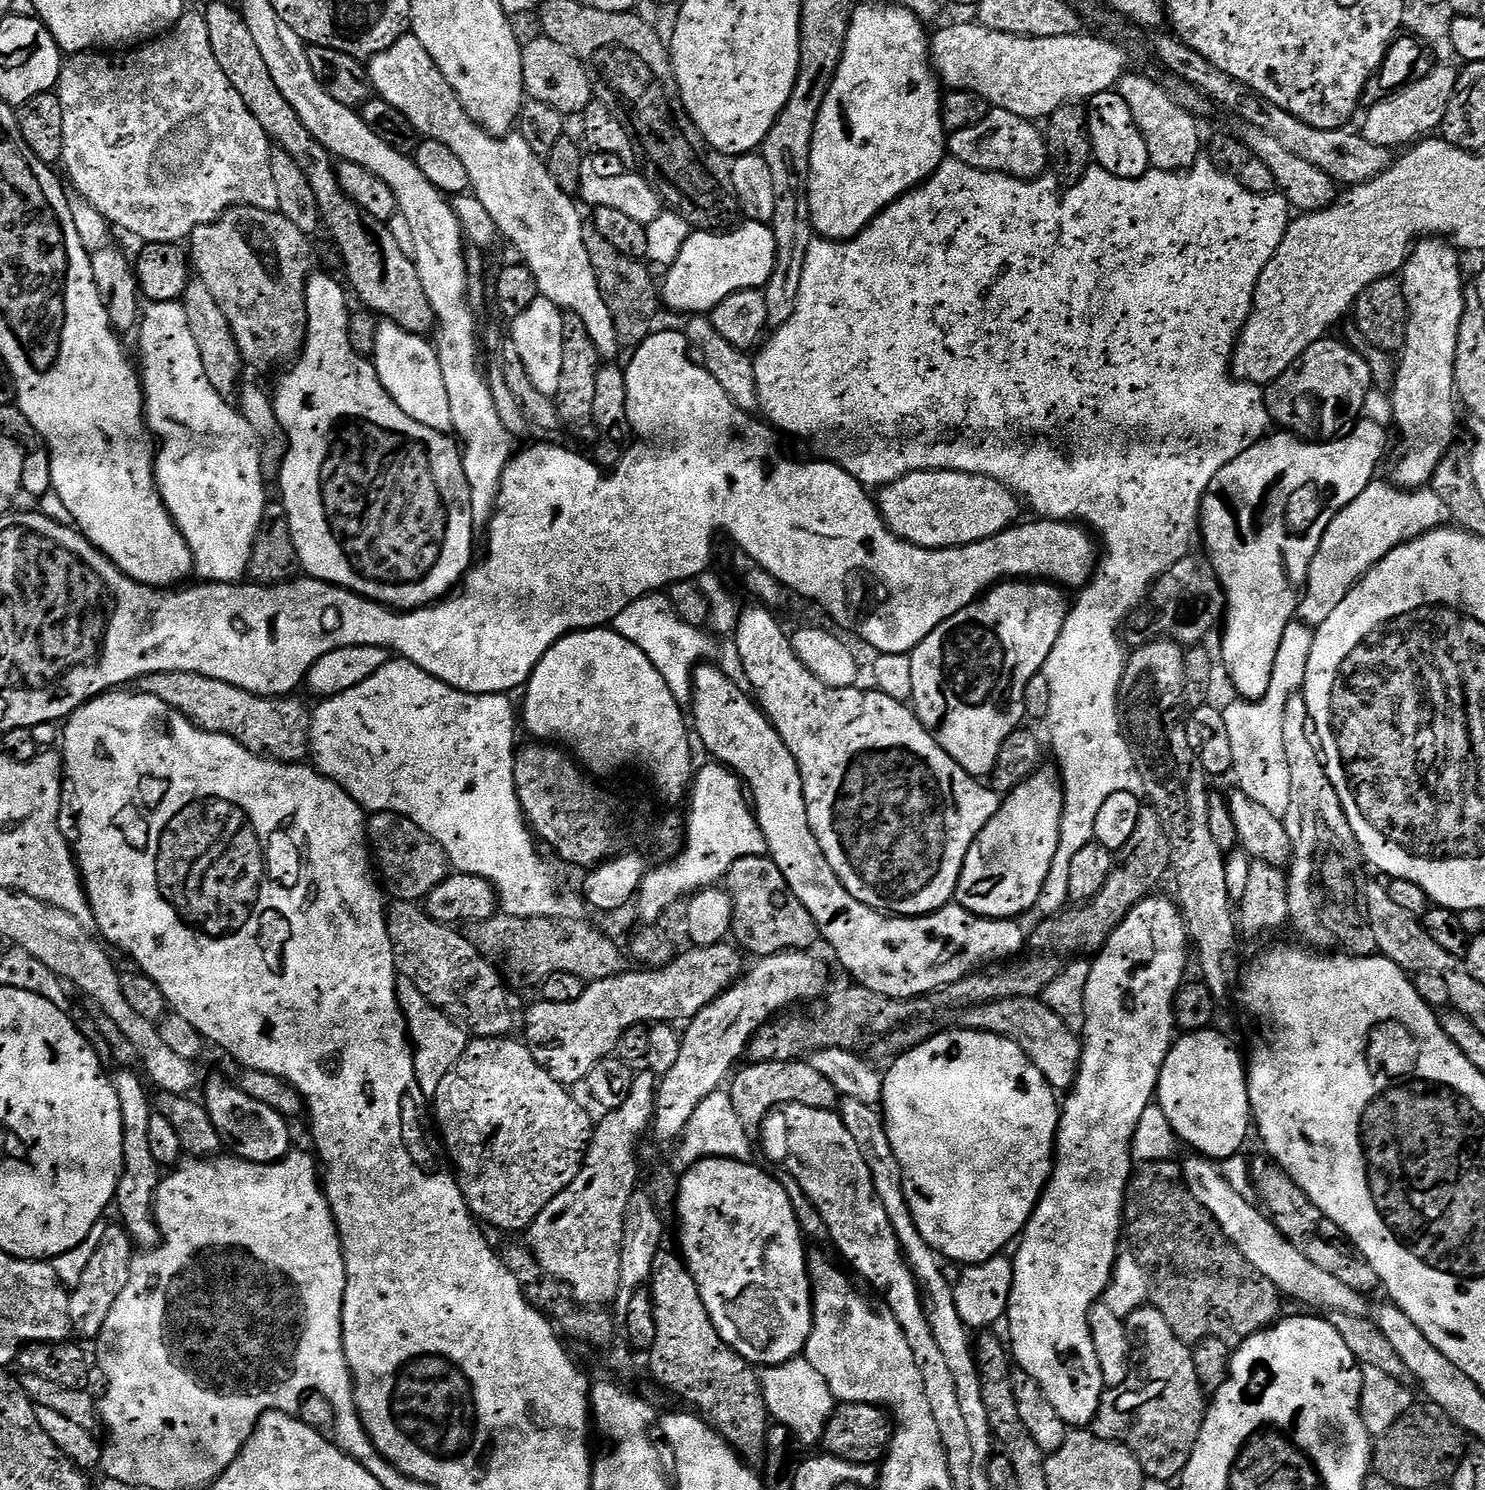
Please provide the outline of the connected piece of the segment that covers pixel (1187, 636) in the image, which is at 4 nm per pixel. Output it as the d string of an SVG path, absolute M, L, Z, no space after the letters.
M1189 554L1170 566L1150 585L1142 607L1131 617L1132 633L1127 633L1129 645L1148 644L1161 637L1174 638L1181 646L1200 646L1216 628L1216 623L1226 616L1224 587L1212 568L1207 555Z

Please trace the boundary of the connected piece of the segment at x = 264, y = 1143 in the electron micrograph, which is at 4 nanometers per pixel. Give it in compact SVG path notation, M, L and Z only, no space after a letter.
M214 1077L204 1088L202 1103L207 1108L217 1133L221 1137L229 1136L232 1139L232 1144L236 1147L235 1155L239 1159L249 1160L251 1164L262 1164L271 1161L277 1154L293 1151L289 1121L278 1110L272 1110L264 1102L258 1102L244 1093L235 1083L227 1084L222 1077Z

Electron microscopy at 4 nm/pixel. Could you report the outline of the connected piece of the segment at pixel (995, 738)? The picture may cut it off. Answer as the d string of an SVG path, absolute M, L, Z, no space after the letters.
M1001 582L989 588L973 604L966 606L950 619L944 620L942 626L938 626L938 630L934 630L910 653L912 660L911 681L913 683L911 707L914 709L916 717L922 722L922 726L938 742L938 746L942 746L942 750L946 750L946 754L950 754L950 758L954 758L954 762L958 762L958 766L965 768L971 776L991 777L998 760L998 754L1002 750L1002 742L1006 742L1006 738L1010 738L1010 734L1023 725L1020 723L1025 723L1023 694L1026 691L1026 684L1034 675L1040 674L1044 665L1051 661L1054 642L1058 642L1058 634L1062 634L1062 626L1068 621L1070 604L1069 601L1068 604L1064 601L1063 594L1065 595L1057 585L1051 582Z

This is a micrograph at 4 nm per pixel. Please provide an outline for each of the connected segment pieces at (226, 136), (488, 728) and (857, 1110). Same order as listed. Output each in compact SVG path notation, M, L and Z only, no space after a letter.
M192 10L185 11L184 15L171 25L159 38L153 39L151 42L141 43L139 46L133 47L125 56L112 56L116 54L109 54L104 50L93 50L91 52L77 52L69 55L67 59L63 61L60 70L60 82L55 89L57 98L62 102L62 154L60 159L62 161L62 168L68 171L67 183L71 185L74 191L85 198L86 202L90 203L98 210L99 214L105 216L109 224L121 228L124 232L129 232L132 236L137 236L140 242L147 242L153 244L154 242L162 242L163 244L174 244L177 242L184 242L191 237L192 231L198 226L203 224L209 224L215 220L220 219L220 215L223 212L228 211L229 208L238 208L240 205L245 204L251 208L257 208L258 210L270 210L275 212L278 209L278 193L274 186L274 177L270 170L270 158L274 151L273 145L268 139L266 130L262 130L262 126L258 126L258 118L254 118L254 114L250 114L250 110L246 110L246 102L242 102L242 94L238 94L238 90L234 90L234 86L230 86L230 78L226 78L226 74L222 74L222 66L218 66L218 58L214 58L214 50L210 50L210 30L206 26L203 15L199 11L192 12Z
M392 658L366 682L317 703L320 705L312 712L310 760L317 772L342 786L361 808L369 813L401 812L410 817L444 847L453 869L471 870L496 885L503 915L572 918L579 913L581 901L560 896L556 876L540 857L534 833L520 809L514 786L518 712L508 700L504 694L479 696L454 690L410 661Z
M852 1097L839 1101L838 1115L843 1118L846 1130L850 1130L858 1150L862 1150L862 1158L866 1158L866 1166L870 1166L876 1196L882 1202L882 1206L886 1206L890 1226L894 1226L894 1234L904 1250L904 1257L908 1259L908 1265L916 1275L916 1283L920 1286L930 1330L934 1330L934 1338L938 1338L938 1347L942 1349L942 1355L950 1366L950 1374L954 1374L954 1386L958 1386L958 1403L962 1406L962 1418L966 1418L966 1427L970 1434L970 1450L974 1450L977 1465L987 1465L994 1455L994 1437L990 1430L990 1418L986 1418L986 1402L982 1402L982 1382L976 1369L974 1340L973 1337L972 1340L968 1337L970 1329L958 1316L954 1284L951 1279L948 1281L948 1276L944 1273L945 1265L942 1263L940 1253L929 1246L926 1238L922 1238L914 1222L914 1214L910 1214L902 1166L898 1162L898 1154L894 1154L894 1146L890 1146L884 1117L875 1107Z

